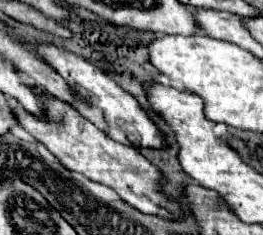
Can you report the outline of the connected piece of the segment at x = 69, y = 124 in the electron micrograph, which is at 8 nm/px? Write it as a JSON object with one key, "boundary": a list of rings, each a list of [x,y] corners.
{"boundary":[[[36,88],[36,96],[44,96],[44,116],[32,116],[24,108],[16,106],[16,120],[24,126],[38,142],[42,142],[68,170],[80,172],[88,180],[100,182],[112,188],[124,202],[138,208],[144,214],[158,214],[164,218],[180,218],[180,204],[168,200],[160,194],[160,170],[154,168],[134,146],[124,146],[112,140],[106,132],[96,128],[90,120],[86,120],[76,108],[48,96],[40,88]]]}

